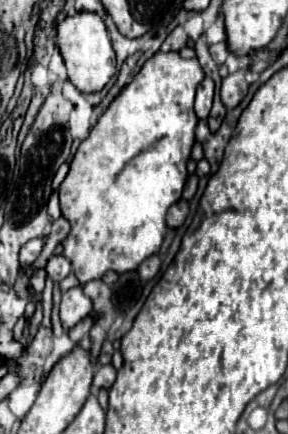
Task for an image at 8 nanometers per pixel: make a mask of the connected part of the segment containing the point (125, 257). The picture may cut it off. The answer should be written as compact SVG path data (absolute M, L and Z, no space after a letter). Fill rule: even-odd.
M155 52L131 84L109 104L107 118L99 118L91 134L79 144L69 174L59 186L59 200L61 214L71 224L71 232L63 240L63 256L71 262L81 286L109 270L119 274L137 270L145 258L161 248L169 230L165 214L181 198L187 178L185 164L191 158L197 126L193 100L201 80L203 70L197 58L185 60L177 52ZM131 108L167 108L167 134L121 168L115 168L117 158L107 154L105 172L101 172L101 126L119 126L117 120L125 120L123 112Z

